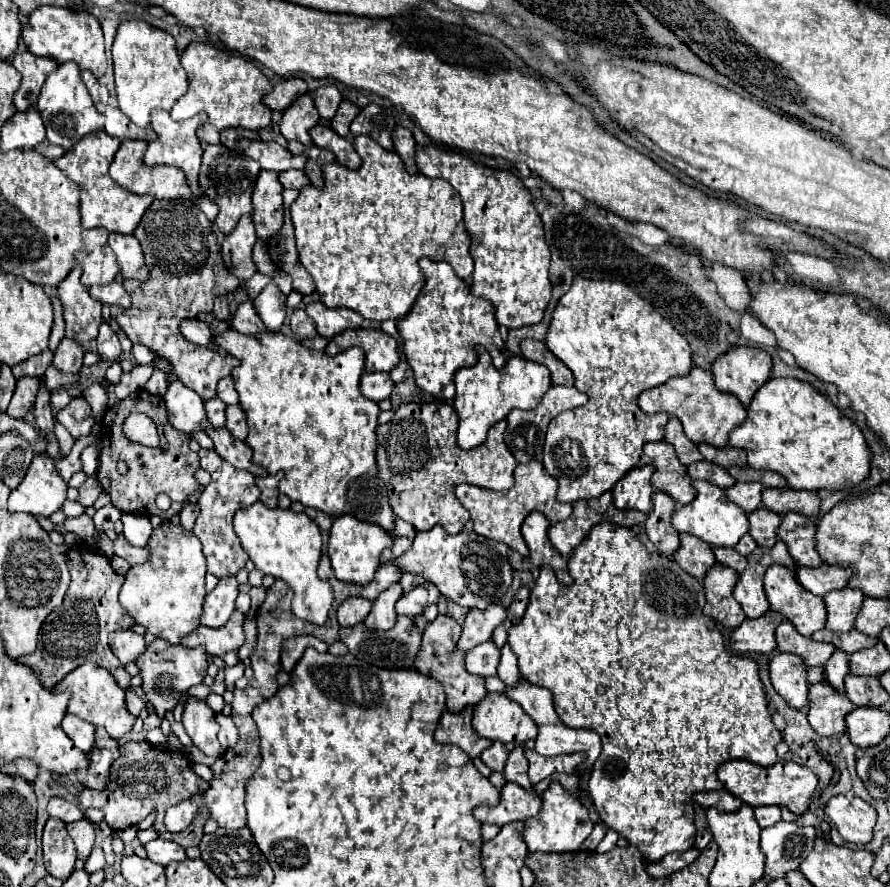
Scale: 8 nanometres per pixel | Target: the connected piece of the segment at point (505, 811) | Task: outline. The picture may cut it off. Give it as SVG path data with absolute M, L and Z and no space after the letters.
M507 782L501 788L501 800L497 806L477 806L473 808L473 816L481 824L509 824L515 820L527 820L535 816L541 808L541 796L531 794L525 788Z

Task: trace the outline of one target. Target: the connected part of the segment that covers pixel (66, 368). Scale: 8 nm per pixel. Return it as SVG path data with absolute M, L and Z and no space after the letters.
M63 338L59 348L55 350L51 364L63 374L77 374L81 370L81 362L83 362L83 346L77 346L73 340Z

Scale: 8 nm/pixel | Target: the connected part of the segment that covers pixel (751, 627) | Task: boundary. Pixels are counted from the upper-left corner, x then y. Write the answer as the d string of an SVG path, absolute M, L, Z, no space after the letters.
M769 610L759 618L745 618L741 626L737 626L731 634L731 648L735 652L759 652L769 654L775 650L775 628L783 622L779 612Z

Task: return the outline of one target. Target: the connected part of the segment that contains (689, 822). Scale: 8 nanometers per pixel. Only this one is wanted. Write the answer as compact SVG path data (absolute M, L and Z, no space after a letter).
M597 524L589 530L583 542L569 556L569 574L573 584L564 586L558 582L554 571L549 566L540 568L535 585L531 588L529 604L525 616L517 626L509 630L509 646L517 654L519 674L533 686L541 686L553 692L553 702L559 718L573 728L593 728L603 742L603 752L593 764L589 778L589 792L595 802L597 814L603 824L615 830L619 836L627 838L629 844L635 844L639 852L649 858L649 862L661 860L669 852L685 852L693 848L695 826L693 826L693 794L701 790L719 790L721 782L715 776L715 770L721 762L727 760L749 760L761 766L771 766L777 762L775 746L781 740L781 732L773 726L763 684L759 680L759 666L753 658L731 654L723 644L723 636L717 630L717 624L709 620L701 608L705 606L703 584L681 570L681 566L665 556L651 556L647 546L627 528L617 524Z

